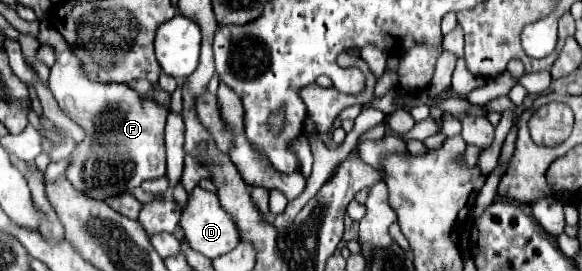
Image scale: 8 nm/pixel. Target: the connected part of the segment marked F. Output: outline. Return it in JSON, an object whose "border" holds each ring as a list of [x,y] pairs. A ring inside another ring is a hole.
{"border":[[[40,22],[38,40],[52,46],[56,54],[56,64],[50,68],[50,90],[60,110],[78,126],[82,126],[86,134],[84,140],[76,144],[70,154],[66,178],[90,198],[104,200],[106,196],[130,192],[144,180],[164,176],[164,126],[168,118],[168,108],[164,104],[152,102],[150,98],[138,94],[126,84],[90,82],[80,66],[80,60],[72,54],[62,34],[46,22]],[[122,162],[128,164],[126,168],[130,168],[130,184],[118,184],[118,166],[122,166]]]}

